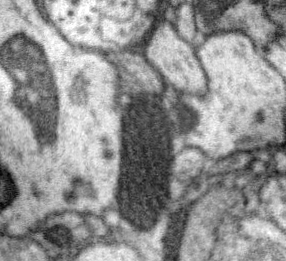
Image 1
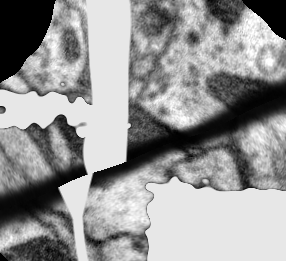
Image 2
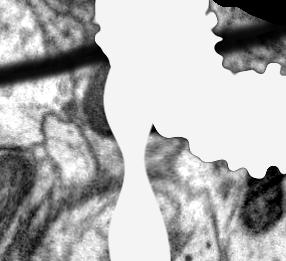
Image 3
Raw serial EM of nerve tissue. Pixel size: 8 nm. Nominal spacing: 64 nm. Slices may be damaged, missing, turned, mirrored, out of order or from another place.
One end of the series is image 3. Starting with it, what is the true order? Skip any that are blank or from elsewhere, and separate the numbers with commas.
3, 1, 2

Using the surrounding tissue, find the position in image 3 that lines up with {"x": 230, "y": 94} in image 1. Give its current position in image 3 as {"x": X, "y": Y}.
{"x": 28, "y": 115}

